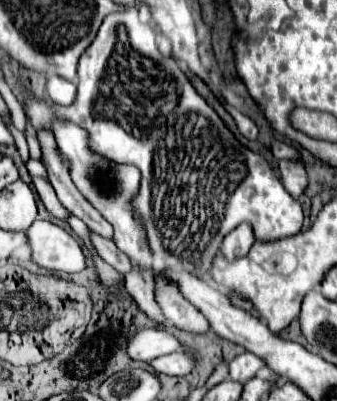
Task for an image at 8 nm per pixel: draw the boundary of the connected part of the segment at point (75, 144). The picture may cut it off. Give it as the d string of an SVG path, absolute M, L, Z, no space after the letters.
M56 123L54 125L54 137L56 137L56 143L58 143L62 155L70 159L70 177L72 177L74 185L78 185L78 191L102 213L102 217L106 221L112 223L112 227L114 227L112 241L116 243L116 247L120 251L124 251L134 261L134 265L150 267L152 265L152 253L146 245L146 235L142 233L142 225L138 225L134 221L134 217L132 217L134 213L130 209L134 193L138 193L138 185L140 185L138 169L128 167L128 165L114 165L114 163L106 161L104 157L90 153L86 133L84 133L84 129L78 129L76 125Z

